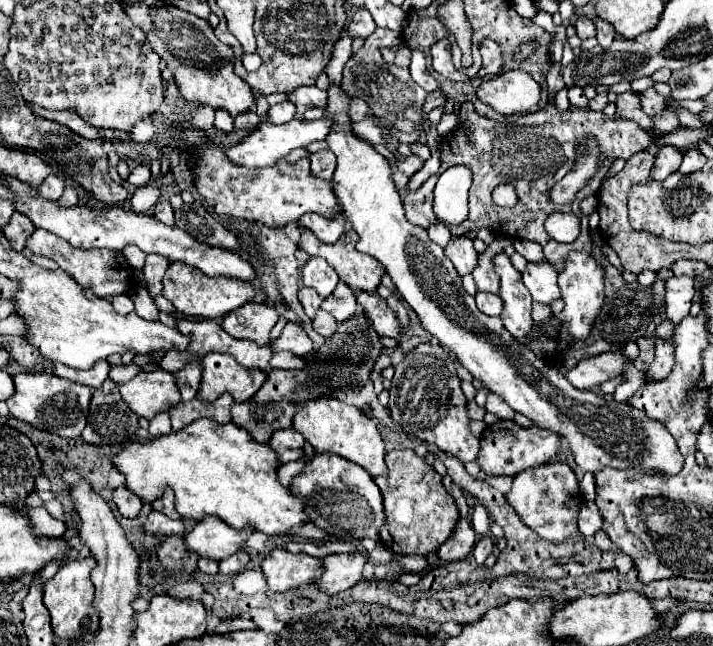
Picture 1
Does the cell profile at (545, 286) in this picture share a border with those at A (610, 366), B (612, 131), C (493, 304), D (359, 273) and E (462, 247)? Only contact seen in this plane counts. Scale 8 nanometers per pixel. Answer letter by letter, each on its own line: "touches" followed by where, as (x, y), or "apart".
A: apart
B: touches (552, 267)
C: apart
D: apart
E: apart

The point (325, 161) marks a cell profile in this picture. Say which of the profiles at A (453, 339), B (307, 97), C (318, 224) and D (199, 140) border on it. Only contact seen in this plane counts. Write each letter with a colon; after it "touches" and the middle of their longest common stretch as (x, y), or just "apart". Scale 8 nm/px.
A: touches (336, 161)
B: apart
C: apart
D: touches (314, 173)

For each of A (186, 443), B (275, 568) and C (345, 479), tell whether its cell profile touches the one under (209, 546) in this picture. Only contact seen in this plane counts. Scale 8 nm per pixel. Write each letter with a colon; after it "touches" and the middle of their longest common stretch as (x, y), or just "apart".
A: touches (225, 522)
B: apart
C: apart

